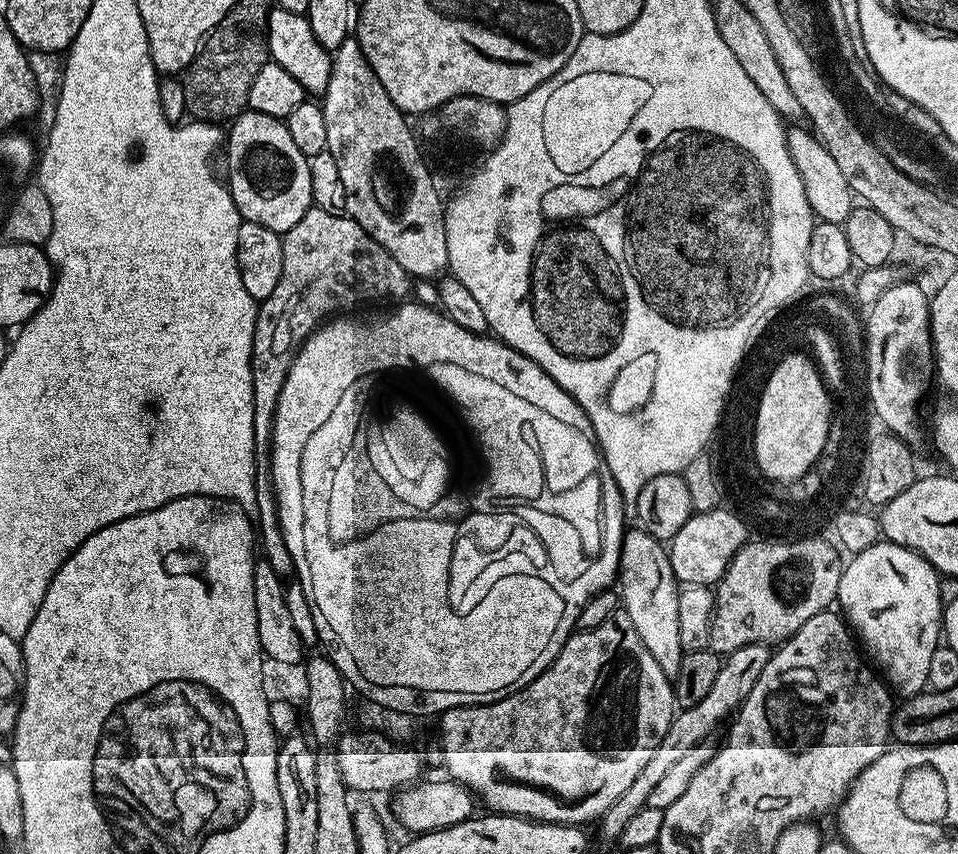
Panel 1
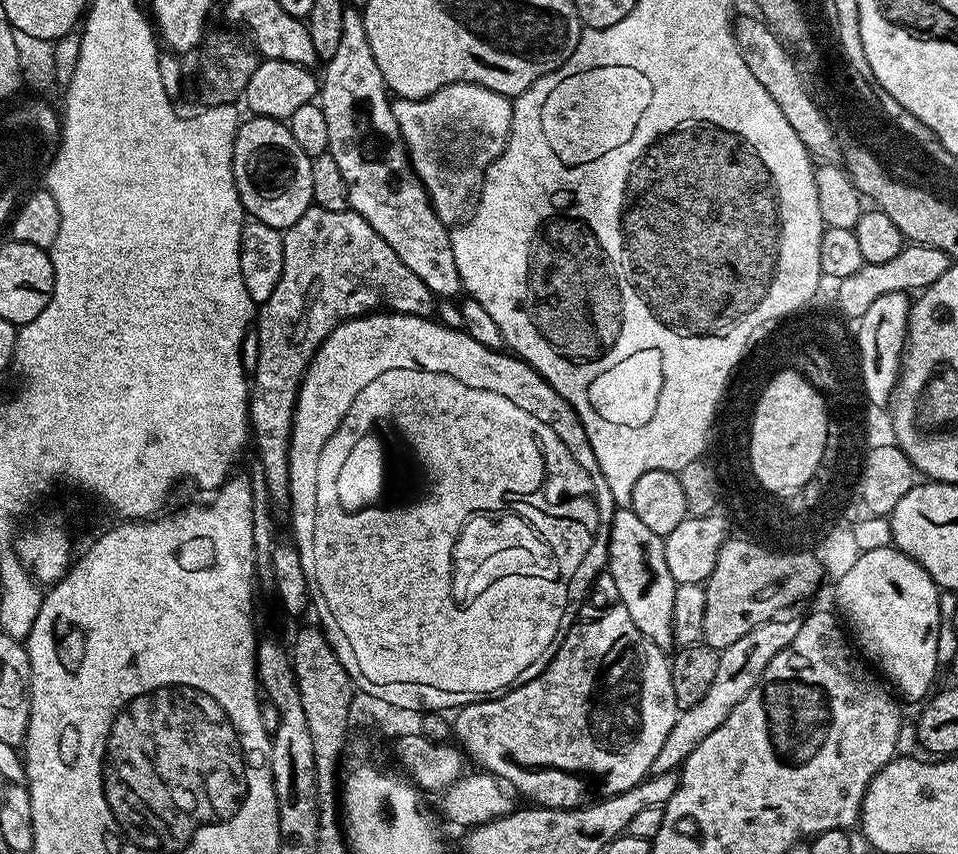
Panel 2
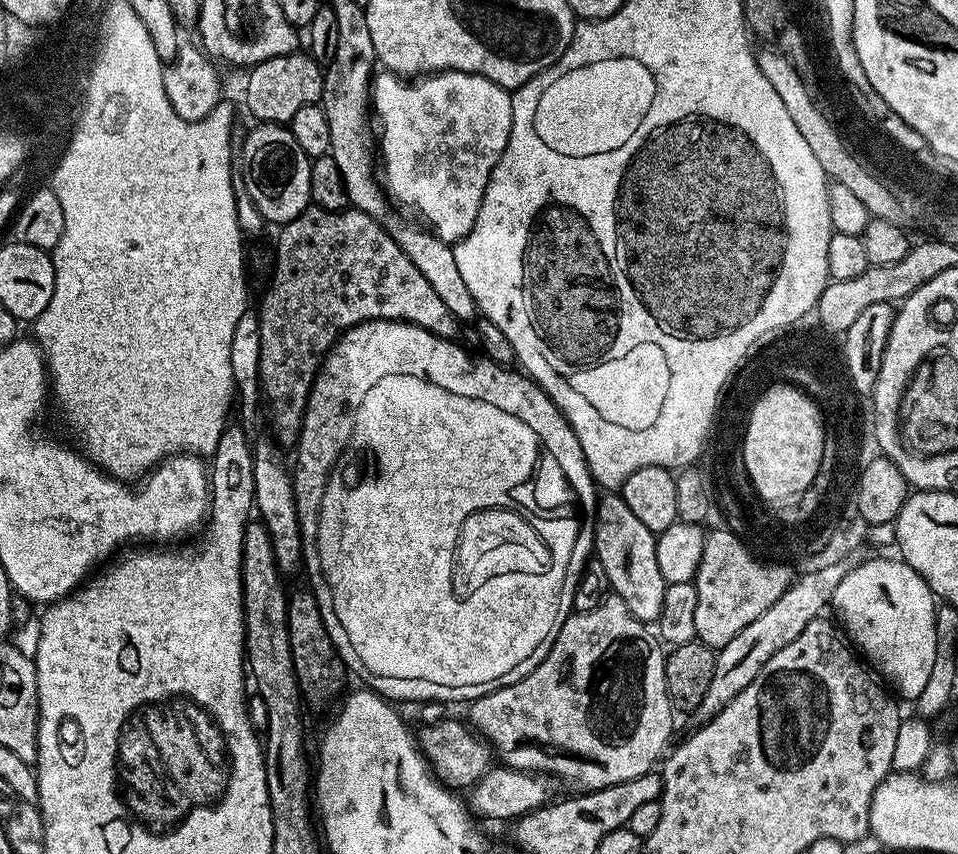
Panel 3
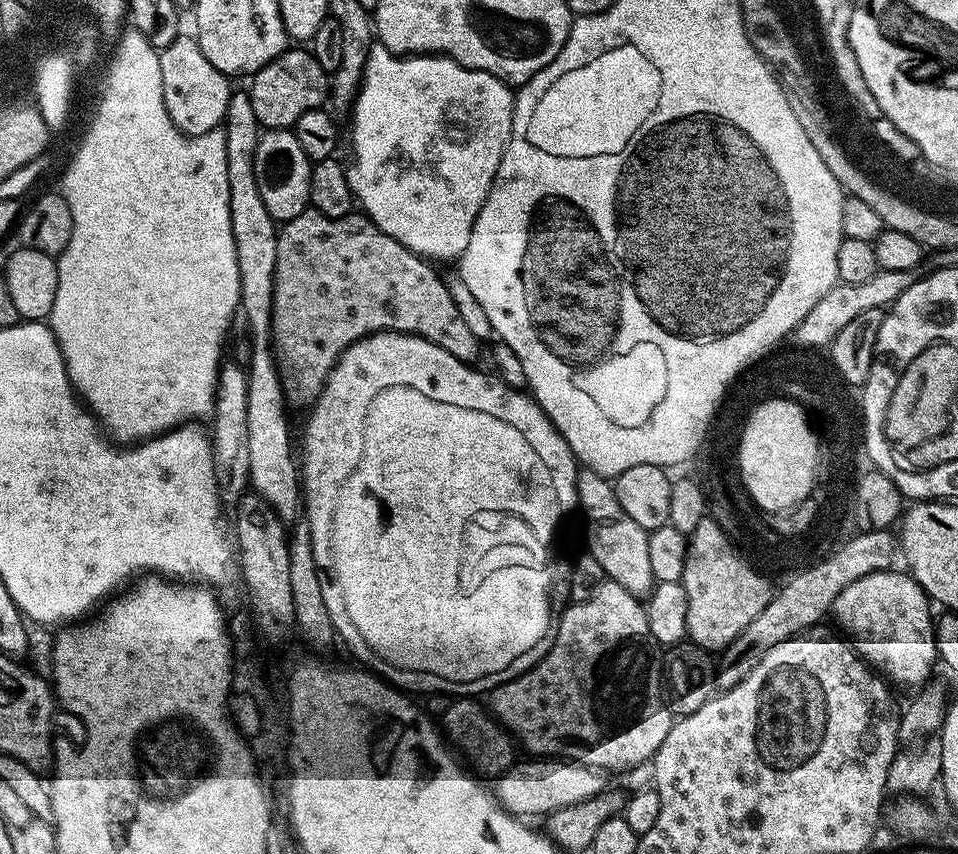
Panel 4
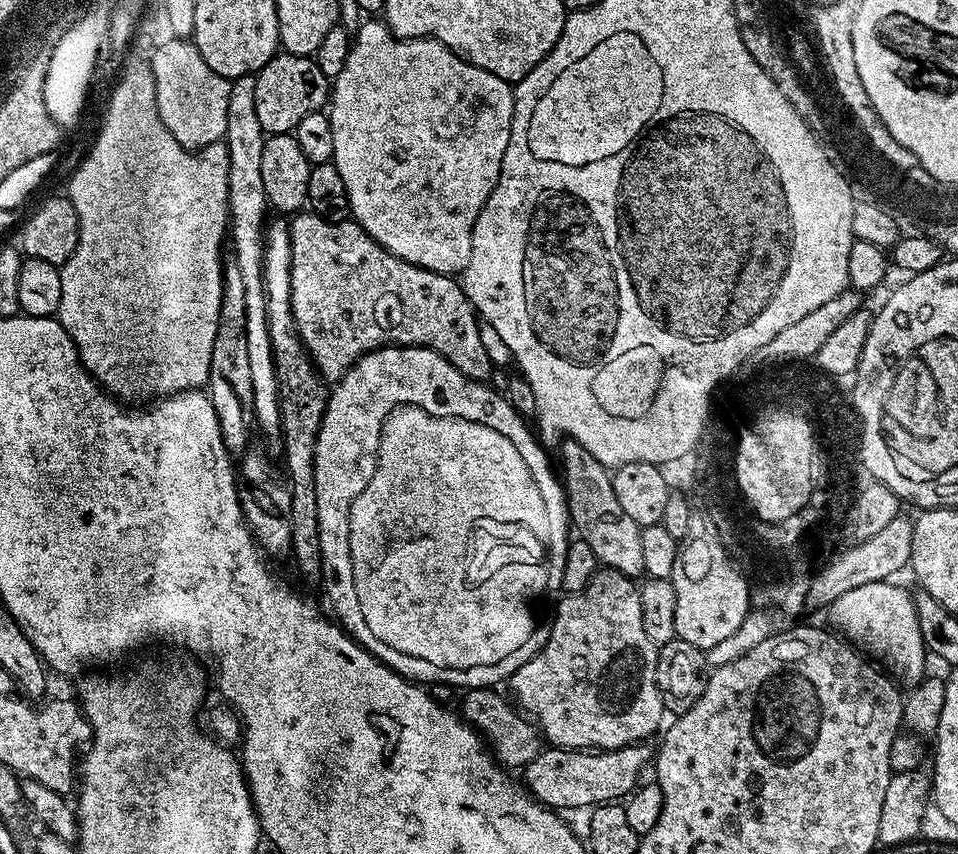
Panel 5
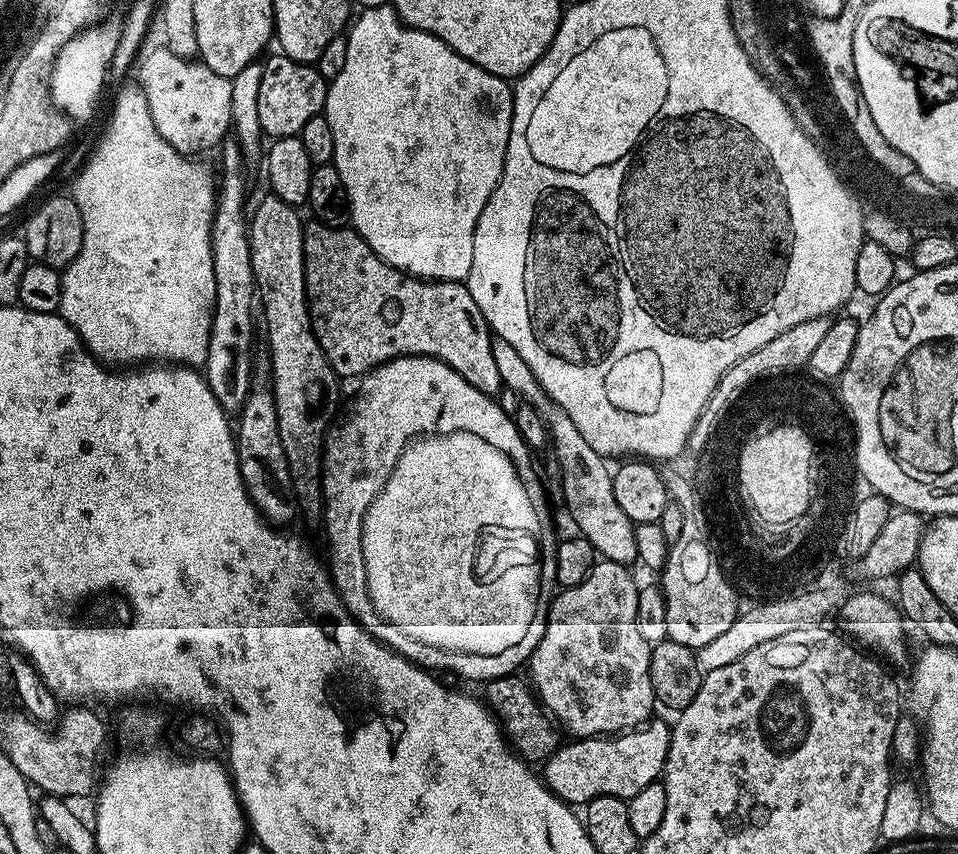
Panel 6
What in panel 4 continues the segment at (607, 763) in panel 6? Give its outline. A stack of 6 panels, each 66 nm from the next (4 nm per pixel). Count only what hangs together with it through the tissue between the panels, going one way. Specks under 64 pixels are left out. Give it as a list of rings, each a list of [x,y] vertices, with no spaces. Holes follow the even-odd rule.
[[[559,758],[524,759],[506,769],[494,784],[497,802],[511,813],[512,816],[519,816],[521,818],[540,816],[540,818],[547,818],[554,810],[562,810],[566,806],[574,806],[578,802],[586,802],[586,798],[594,798],[599,792],[605,791],[605,773],[599,768],[591,768],[585,764],[576,764],[572,760],[561,760]]]

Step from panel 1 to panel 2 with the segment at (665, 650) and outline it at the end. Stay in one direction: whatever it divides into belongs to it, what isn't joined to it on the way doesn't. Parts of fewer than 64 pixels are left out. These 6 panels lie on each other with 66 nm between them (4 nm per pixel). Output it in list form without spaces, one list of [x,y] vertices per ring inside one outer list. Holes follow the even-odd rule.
[[[617,508],[612,516],[612,521],[606,526],[608,535],[608,562],[606,572],[613,576],[618,594],[619,603],[623,604],[626,610],[630,610],[630,618],[634,618],[634,626],[642,630],[642,634],[650,642],[654,642],[659,648],[668,650],[673,647],[672,619],[674,618],[674,590],[676,583],[670,578],[670,570],[666,567],[666,554],[663,539],[654,534],[634,514],[631,508]]]

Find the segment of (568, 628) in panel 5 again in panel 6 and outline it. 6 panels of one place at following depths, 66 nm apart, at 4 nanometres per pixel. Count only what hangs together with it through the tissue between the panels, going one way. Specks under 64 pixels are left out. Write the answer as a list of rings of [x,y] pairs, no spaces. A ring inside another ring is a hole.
[[[600,558],[595,561],[593,567],[577,585],[557,591],[558,594],[556,601],[552,604],[552,609],[549,612],[547,609],[546,612],[546,622],[548,618],[548,625],[546,623],[543,625],[540,638],[535,641],[534,647],[526,660],[526,665],[528,664],[526,676],[540,703],[548,709],[552,719],[556,721],[557,725],[565,733],[573,732],[571,735],[576,738],[611,736],[626,732],[643,725],[653,715],[652,708],[654,709],[656,704],[656,695],[650,686],[650,654],[652,653],[652,645],[646,642],[646,638],[642,638],[642,634],[638,630],[638,618],[636,615],[638,614],[638,594],[640,593],[640,588],[638,583],[636,584],[635,578],[628,572],[631,572],[629,565]]]

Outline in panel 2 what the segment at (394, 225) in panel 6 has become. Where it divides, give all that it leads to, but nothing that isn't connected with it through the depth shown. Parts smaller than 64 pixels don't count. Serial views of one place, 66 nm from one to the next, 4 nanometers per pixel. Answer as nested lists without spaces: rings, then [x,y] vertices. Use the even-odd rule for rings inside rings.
[[[463,82],[442,86],[434,94],[421,100],[397,99],[393,103],[392,113],[398,122],[404,148],[408,151],[408,160],[412,163],[412,168],[422,186],[428,191],[434,210],[443,224],[455,225],[469,211],[474,197],[480,191],[486,170],[500,157],[510,138],[512,106],[513,101],[509,97],[494,90],[486,90],[486,86]]]

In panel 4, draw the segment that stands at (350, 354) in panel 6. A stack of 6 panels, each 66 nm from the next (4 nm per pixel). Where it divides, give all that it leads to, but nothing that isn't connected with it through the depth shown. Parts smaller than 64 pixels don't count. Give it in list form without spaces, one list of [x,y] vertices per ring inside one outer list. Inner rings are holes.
[[[311,206],[305,208],[302,214],[298,214],[293,220],[287,221],[279,229],[276,241],[278,242],[278,258],[276,259],[276,277],[274,278],[274,294],[272,295],[272,350],[276,359],[276,366],[280,376],[280,382],[283,385],[284,394],[289,405],[305,404],[311,406],[316,403],[320,397],[320,390],[324,386],[332,367],[338,362],[338,358],[348,349],[355,340],[366,338],[375,332],[405,332],[411,336],[421,336],[434,346],[442,346],[454,358],[458,358],[464,364],[472,364],[480,356],[481,341],[474,338],[473,332],[466,327],[466,321],[462,319],[462,314],[458,314],[458,306],[454,306],[454,298],[450,294],[445,277],[440,277],[435,272],[433,265],[425,257],[417,256],[402,242],[390,238],[369,216],[361,214],[354,210],[349,216],[342,218],[326,218],[318,209]]]

